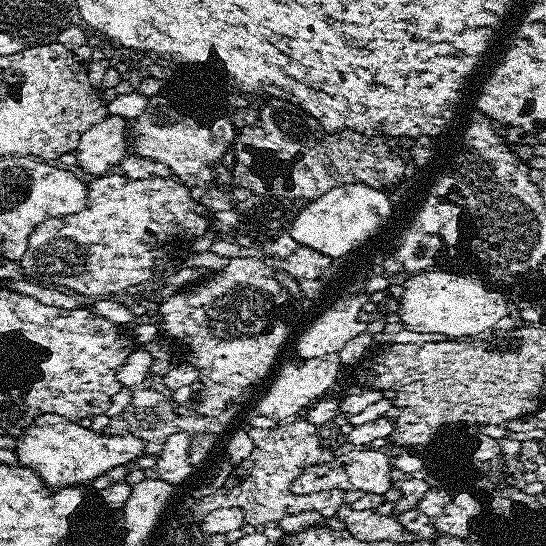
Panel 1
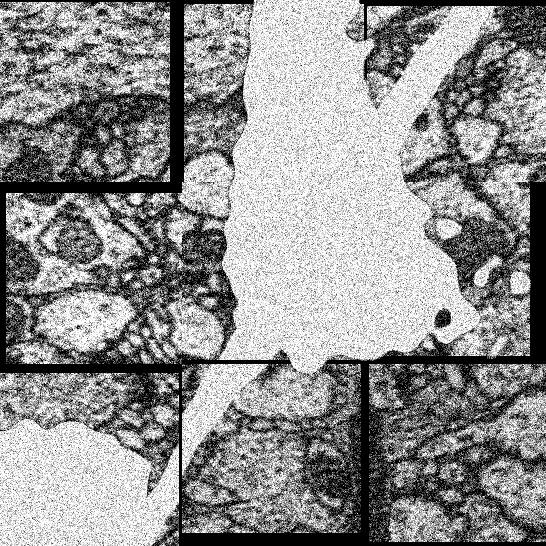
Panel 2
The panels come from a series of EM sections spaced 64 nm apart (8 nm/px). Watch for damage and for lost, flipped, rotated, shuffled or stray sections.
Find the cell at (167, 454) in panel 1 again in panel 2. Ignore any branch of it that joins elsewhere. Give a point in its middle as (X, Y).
(406, 472)

